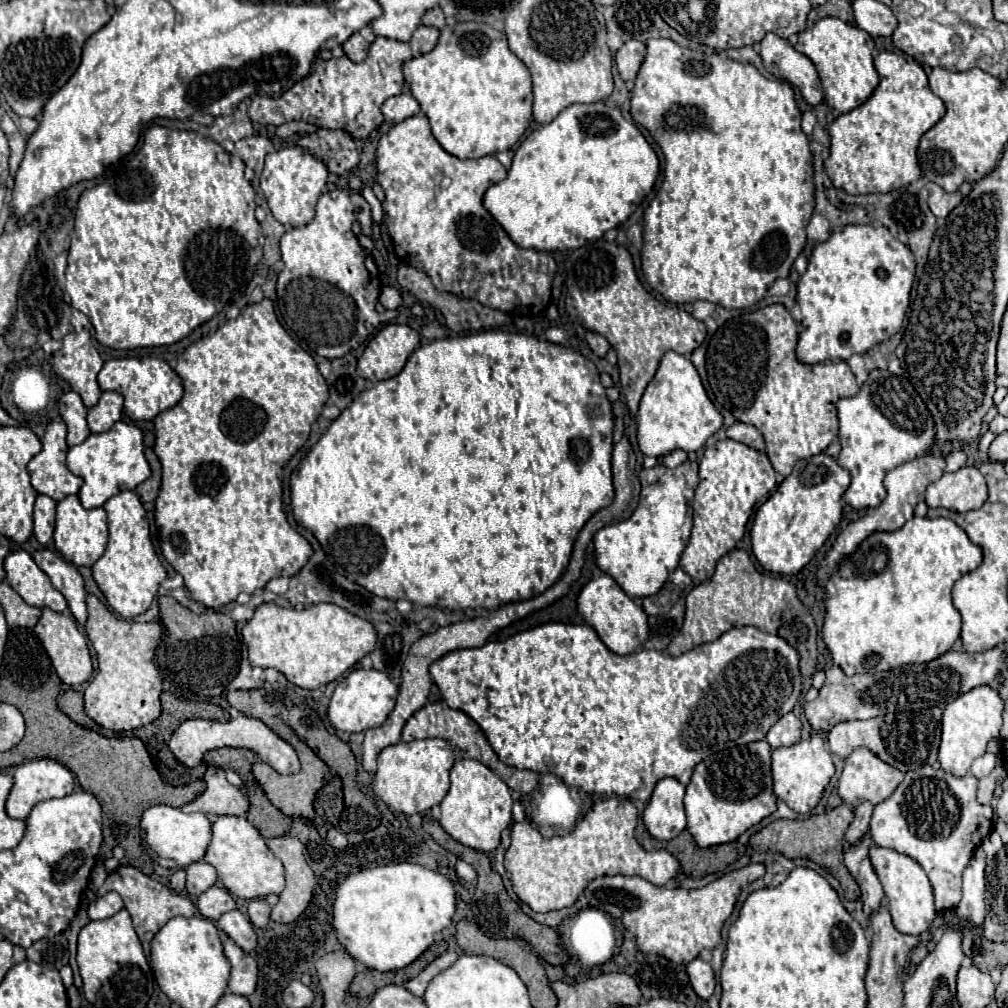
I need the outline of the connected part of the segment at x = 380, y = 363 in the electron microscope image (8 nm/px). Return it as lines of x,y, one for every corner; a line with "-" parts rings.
387,324
367,344
357,362
357,374
377,382
387,380
403,370
409,354
419,346
419,332
401,324

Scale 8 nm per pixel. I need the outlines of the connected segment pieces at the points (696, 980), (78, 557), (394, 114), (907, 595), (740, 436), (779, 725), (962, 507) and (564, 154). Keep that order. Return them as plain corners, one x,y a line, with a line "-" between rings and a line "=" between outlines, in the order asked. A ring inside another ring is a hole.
695,958
691,964
687,964
687,974
697,996
703,1000
709,1000
715,990
715,974
711,964
703,962
701,958
=
67,496
57,502
57,520
55,520
55,548
63,554
63,558
75,566
93,566
97,558
101,558
107,546
107,512
103,508
83,508
77,496
=
407,92
397,94
397,96
393,96
393,98
387,98
385,104
383,104
383,108
381,108
387,124
403,122
403,120
409,118
409,116
419,114
419,110
421,110
421,108
419,108
419,102
417,102
411,94
407,94
=
915,516
901,530
871,534
825,584
823,640
833,656
833,662
851,676
861,672
885,672
905,664
931,662
939,654
951,650
961,634
961,614
953,606
951,588
955,580
975,570
981,562
983,550
973,544
965,530
949,518
931,520
-
875,552
887,552
887,564
879,574
873,570
=
735,422
733,426
727,428
727,438
731,440
737,440
737,442
743,442
751,448
757,448
757,450
765,450
765,440
761,436
761,432
753,426
753,424
745,424
745,422
=
789,712
771,726
771,730
767,732
767,742
771,744
771,748
793,746
801,738
801,726
801,720
793,712
=
963,466
957,472
945,472
925,490
929,508
947,508
955,512
977,510
987,502
987,484
975,466
=
607,102
571,104
551,124
533,130
521,142
507,178
485,192
483,204
517,246
541,252
575,250
623,224
653,190
657,176
659,160
655,150
641,130
623,118
617,106
609,106

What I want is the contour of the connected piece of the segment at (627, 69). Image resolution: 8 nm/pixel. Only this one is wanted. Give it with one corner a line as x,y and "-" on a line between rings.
629,40
621,46
621,50
615,56
615,64
617,64
619,76
623,80
635,80
637,78
639,68
645,60
645,52
647,52
647,46
639,40

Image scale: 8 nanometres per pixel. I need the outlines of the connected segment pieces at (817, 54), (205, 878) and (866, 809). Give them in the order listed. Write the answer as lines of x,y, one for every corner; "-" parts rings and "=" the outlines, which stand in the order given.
823,18
815,22
813,28
799,32
799,40
795,44
795,50
805,54
815,64
825,100
839,112
849,112
861,106
879,86
879,74
873,66
873,48
873,38
865,30
841,22
839,18
=
199,860
199,862
193,862
191,866
187,866
187,892
193,898
203,894
215,882
217,882
217,870
211,864
=
861,802
859,806
855,806
855,818
853,818
853,822
851,822
851,826
847,828
847,834
845,834
847,844
859,842
859,838
867,832
869,820
871,820
871,814
873,814
873,808
875,806
871,802

